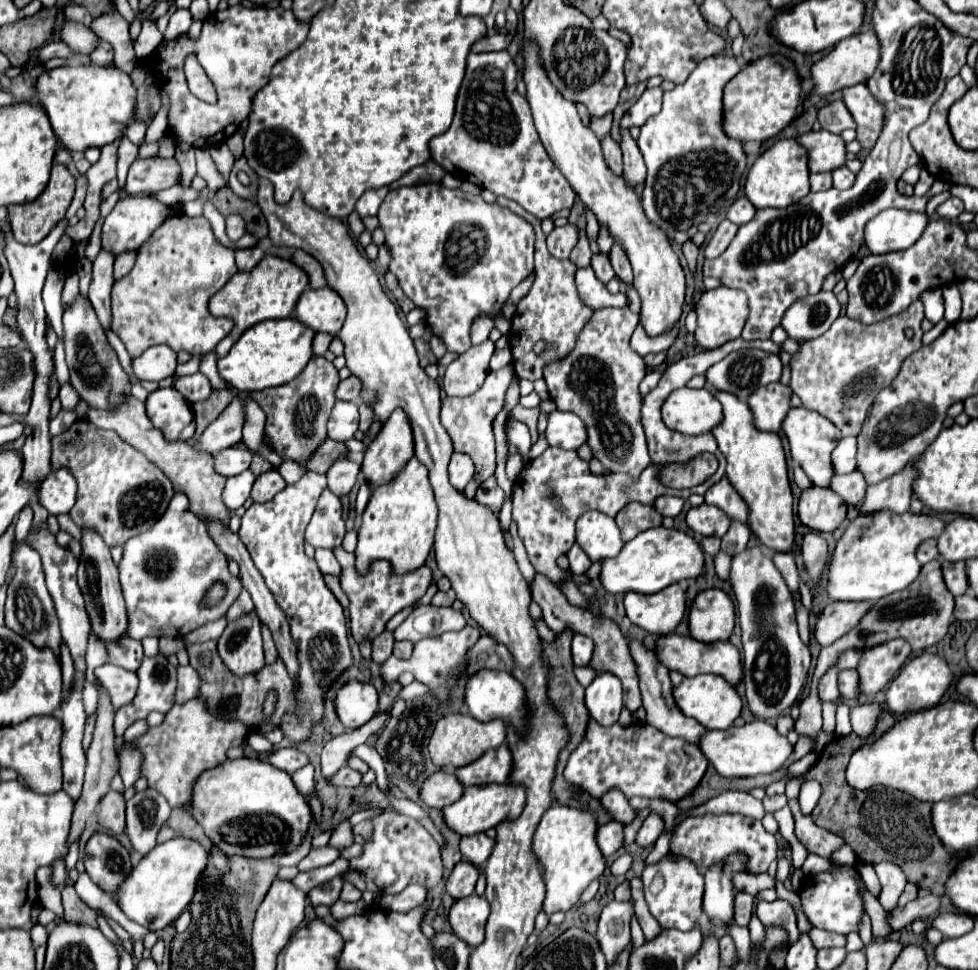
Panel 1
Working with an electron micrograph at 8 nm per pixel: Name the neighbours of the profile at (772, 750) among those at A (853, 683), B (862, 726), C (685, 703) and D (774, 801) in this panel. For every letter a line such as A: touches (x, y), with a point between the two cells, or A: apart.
A: apart
B: apart
C: touches (719, 729)
D: apart

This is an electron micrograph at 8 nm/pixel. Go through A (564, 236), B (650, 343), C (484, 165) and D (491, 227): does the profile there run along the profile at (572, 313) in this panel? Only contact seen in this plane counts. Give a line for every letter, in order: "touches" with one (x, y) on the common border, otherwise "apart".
A: touches (551, 253)
B: apart
C: touches (520, 206)
D: touches (529, 224)

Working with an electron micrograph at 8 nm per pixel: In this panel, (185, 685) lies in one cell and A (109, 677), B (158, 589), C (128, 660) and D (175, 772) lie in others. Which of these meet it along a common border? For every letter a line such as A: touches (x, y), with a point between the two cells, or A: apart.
A: apart
B: apart
C: apart
D: touches (187, 701)

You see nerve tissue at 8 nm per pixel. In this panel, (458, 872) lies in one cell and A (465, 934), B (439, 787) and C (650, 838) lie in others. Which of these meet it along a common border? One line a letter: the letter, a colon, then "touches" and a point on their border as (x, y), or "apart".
A: touches (463, 897)
B: apart
C: apart

